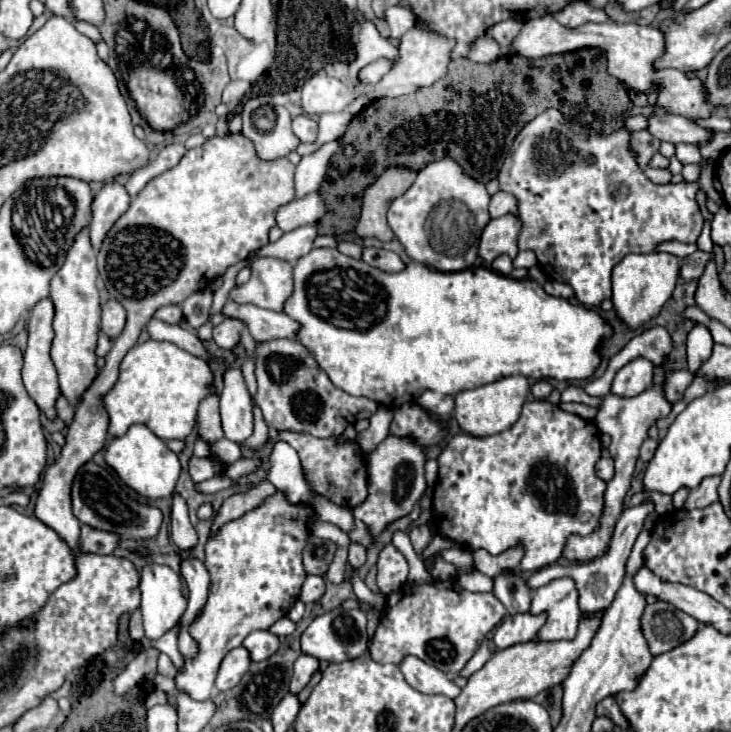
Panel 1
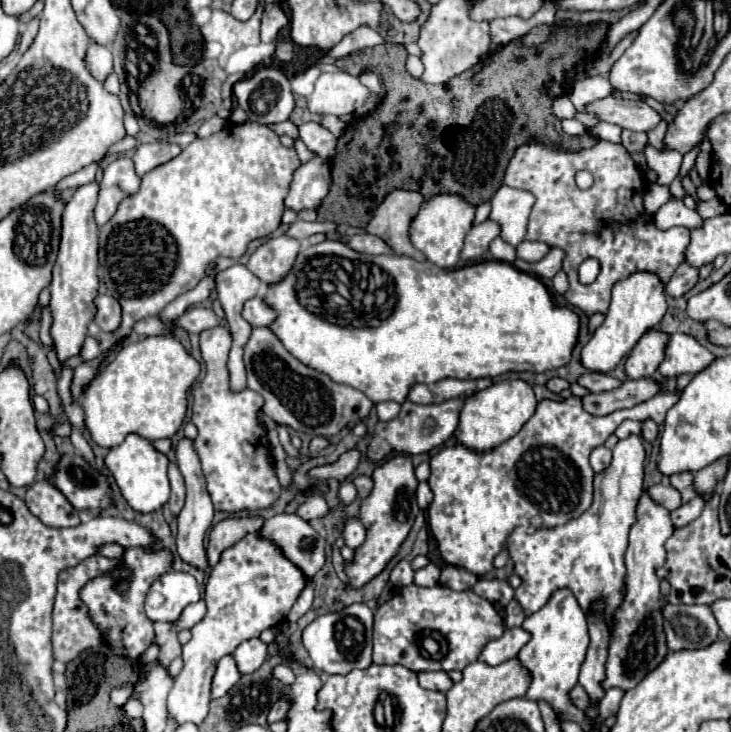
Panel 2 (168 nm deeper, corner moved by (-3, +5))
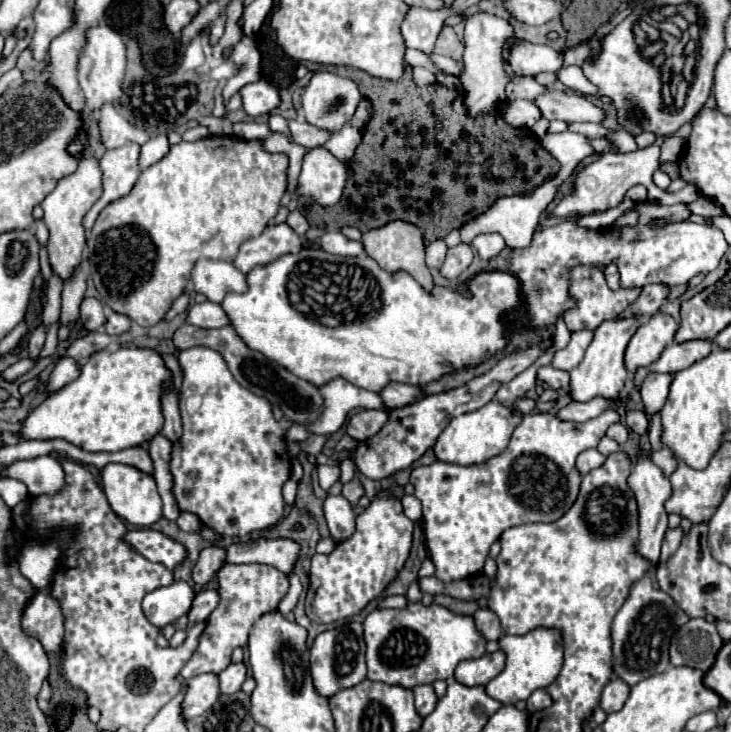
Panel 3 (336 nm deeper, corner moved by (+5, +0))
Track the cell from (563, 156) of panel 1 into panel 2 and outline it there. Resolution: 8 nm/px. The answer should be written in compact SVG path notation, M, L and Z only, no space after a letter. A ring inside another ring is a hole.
M528 141L514 151L504 173L504 183L530 191L536 197L526 239L542 241L566 253L562 261L562 271L570 281L566 301L586 315L608 311L612 285L620 277L628 277L636 269L656 269L664 277L664 283L668 283L676 267L686 259L690 231L686 227L672 227L668 231L656 227L654 217L644 209L646 179L620 143L598 141L590 149L570 151L564 147L552 149L542 141ZM582 169L594 177L590 189L576 185L576 173ZM610 221L614 221L612 227ZM590 257L598 259L600 273L594 283L582 285L578 281L578 267Z

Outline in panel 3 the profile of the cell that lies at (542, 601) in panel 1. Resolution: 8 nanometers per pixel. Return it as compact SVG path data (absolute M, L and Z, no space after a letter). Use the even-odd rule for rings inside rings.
M532 630L532 634L524 634L520 638L502 636L498 644L500 650L506 654L506 666L484 688L488 696L496 698L504 706L516 704L518 700L528 700L528 694L532 694L532 690L544 688L548 686L548 682L556 680L556 674L560 672L560 662L564 660L564 646L560 646L560 634L556 634L556 630Z

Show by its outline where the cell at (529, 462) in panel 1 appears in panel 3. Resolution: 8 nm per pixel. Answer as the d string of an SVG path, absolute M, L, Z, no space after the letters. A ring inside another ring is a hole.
M604 410L600 416L576 424L560 422L554 414L532 412L522 418L516 426L508 446L498 456L492 456L484 464L476 466L456 466L446 462L434 462L430 466L420 466L412 470L410 482L414 484L414 496L422 504L424 514L424 536L436 566L436 578L440 580L460 580L476 576L482 572L484 560L490 546L500 538L500 534L518 524L530 522L554 522L558 520L576 500L580 490L580 472L576 470L576 456L588 448L596 448L606 428L618 422L620 416L614 410Z

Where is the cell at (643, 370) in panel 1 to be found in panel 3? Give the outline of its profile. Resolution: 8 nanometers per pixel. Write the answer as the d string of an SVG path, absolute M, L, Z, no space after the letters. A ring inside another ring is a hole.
M658 312L650 320L646 320L646 324L640 324L626 350L626 368L634 372L636 368L654 362L674 340L676 330L676 320L664 312Z

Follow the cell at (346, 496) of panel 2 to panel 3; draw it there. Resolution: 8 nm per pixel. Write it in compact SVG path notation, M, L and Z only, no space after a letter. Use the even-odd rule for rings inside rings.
M350 452L350 456L342 460L342 464L340 464L340 470L342 470L342 476L340 476L340 480L342 480L342 482L348 482L348 480L352 480L352 476L354 476L354 472L356 472L354 452Z

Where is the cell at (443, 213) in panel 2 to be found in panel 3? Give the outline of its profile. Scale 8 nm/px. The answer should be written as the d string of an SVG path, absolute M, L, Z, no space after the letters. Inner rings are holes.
M432 242L432 246L426 246L426 266L428 268L440 268L446 258L446 242Z

